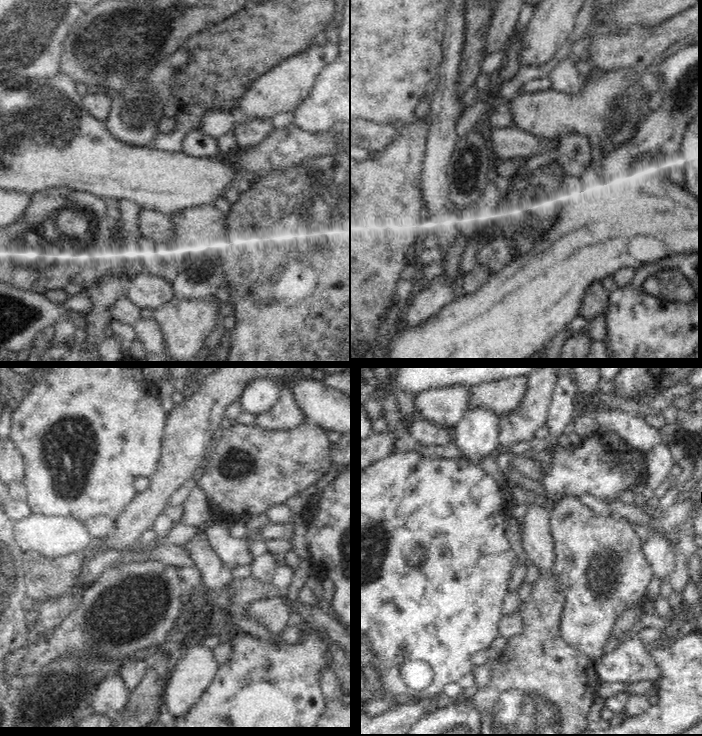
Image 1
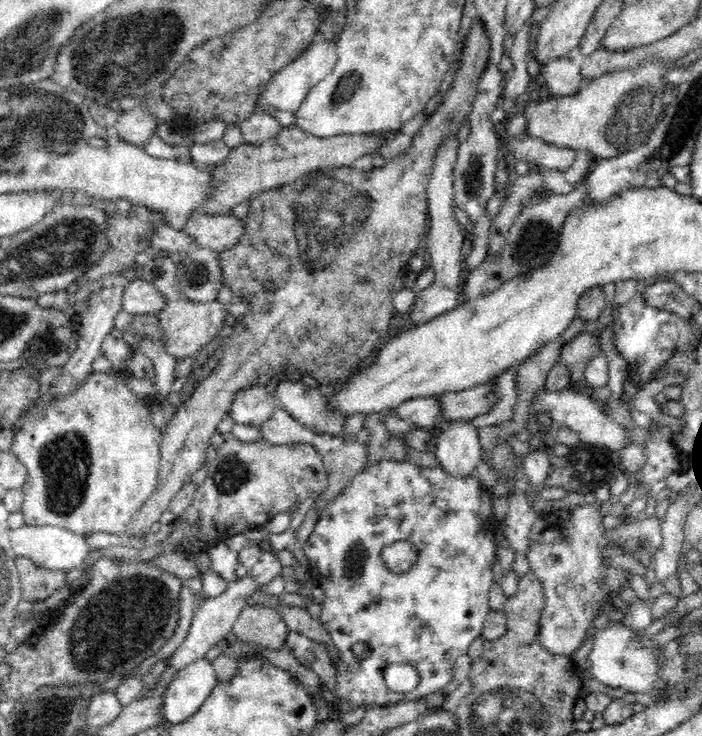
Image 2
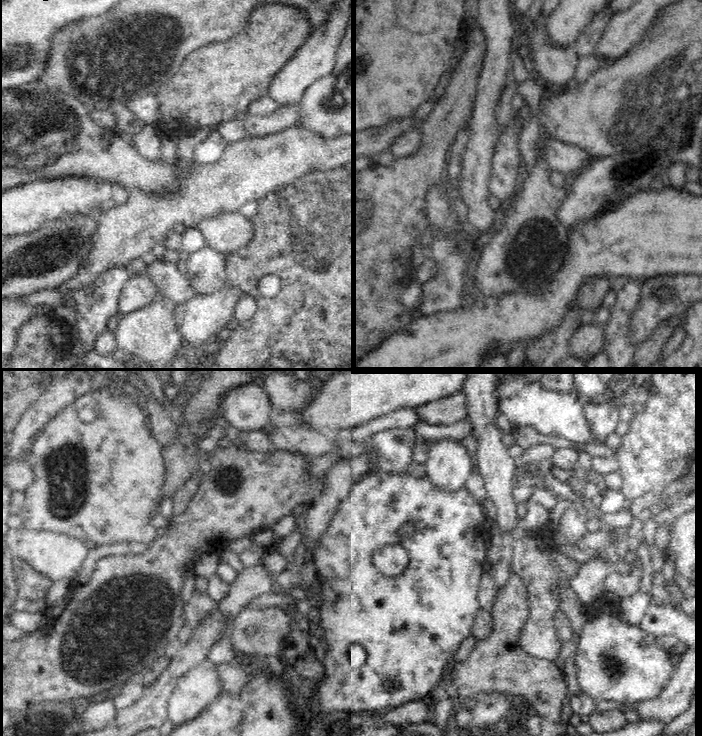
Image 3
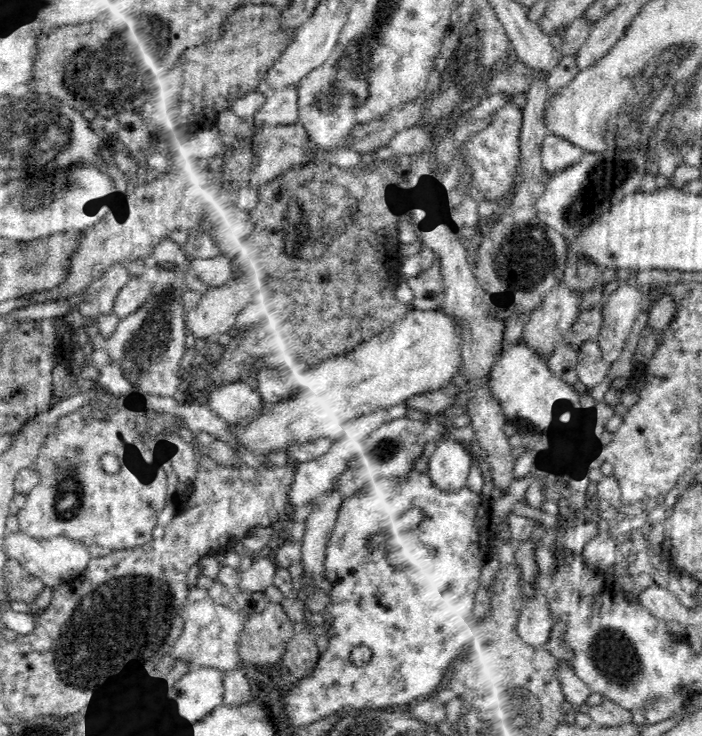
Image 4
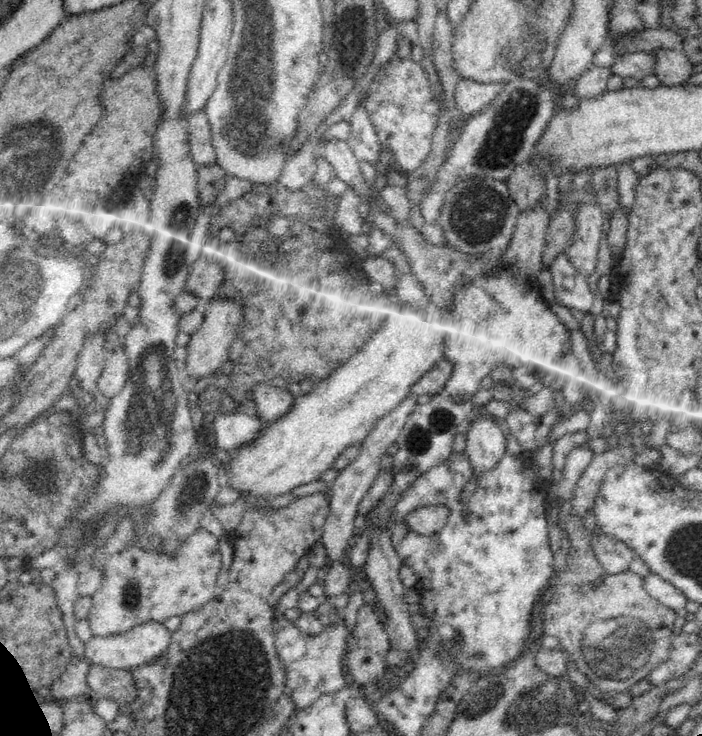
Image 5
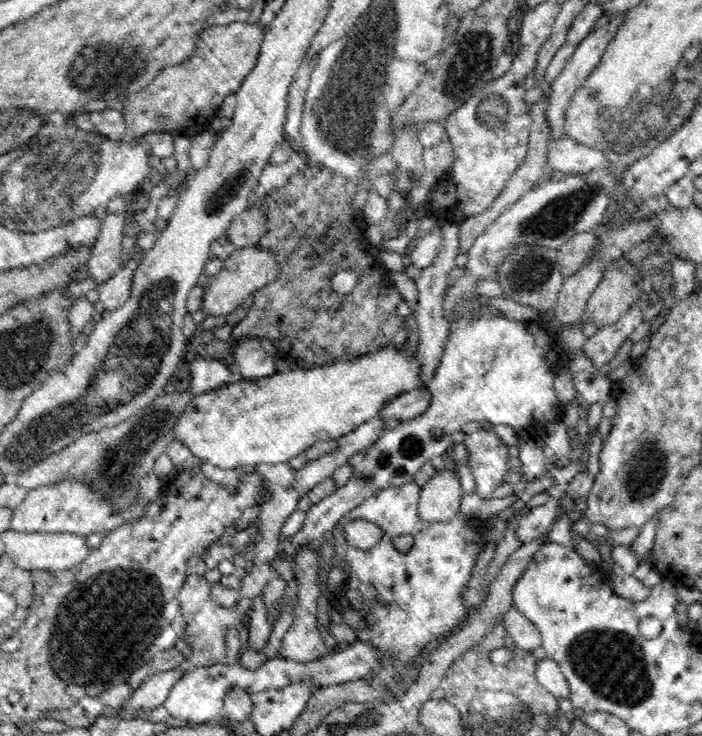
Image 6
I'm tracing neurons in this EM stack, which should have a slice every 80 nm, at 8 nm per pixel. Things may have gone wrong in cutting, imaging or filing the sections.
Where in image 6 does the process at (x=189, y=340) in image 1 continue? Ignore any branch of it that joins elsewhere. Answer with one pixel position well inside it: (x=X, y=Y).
(x=249, y=269)

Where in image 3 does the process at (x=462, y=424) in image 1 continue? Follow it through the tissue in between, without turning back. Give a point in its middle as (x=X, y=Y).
(x=450, y=465)

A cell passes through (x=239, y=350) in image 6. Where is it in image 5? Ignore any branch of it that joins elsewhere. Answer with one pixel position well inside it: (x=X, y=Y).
(x=272, y=404)

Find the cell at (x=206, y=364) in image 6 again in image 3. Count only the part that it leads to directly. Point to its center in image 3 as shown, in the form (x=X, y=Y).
(x=247, y=408)

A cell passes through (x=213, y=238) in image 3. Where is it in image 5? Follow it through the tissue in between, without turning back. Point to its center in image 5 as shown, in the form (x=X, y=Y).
(x=206, y=276)

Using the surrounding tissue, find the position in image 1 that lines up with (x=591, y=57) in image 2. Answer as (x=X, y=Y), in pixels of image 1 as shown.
(x=583, y=47)

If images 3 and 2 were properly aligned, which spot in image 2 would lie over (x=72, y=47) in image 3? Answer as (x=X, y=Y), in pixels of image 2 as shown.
(x=70, y=47)

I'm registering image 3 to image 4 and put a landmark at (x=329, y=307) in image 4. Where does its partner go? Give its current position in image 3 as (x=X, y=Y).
(x=334, y=312)

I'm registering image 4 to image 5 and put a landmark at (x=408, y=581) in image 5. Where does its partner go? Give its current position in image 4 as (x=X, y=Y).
(x=330, y=590)

